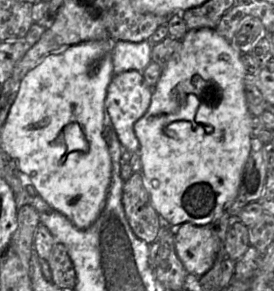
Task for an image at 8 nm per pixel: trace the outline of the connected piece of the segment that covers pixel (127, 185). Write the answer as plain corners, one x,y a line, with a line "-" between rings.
133,173
124,182
122,204
134,234
148,244
154,242
162,220
151,204
141,173

